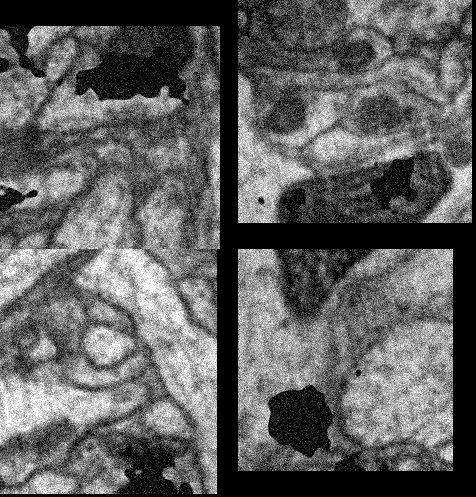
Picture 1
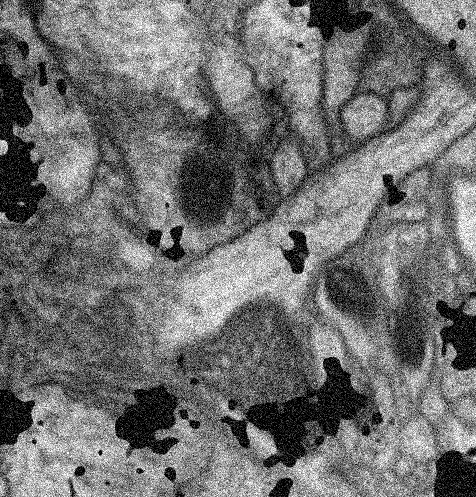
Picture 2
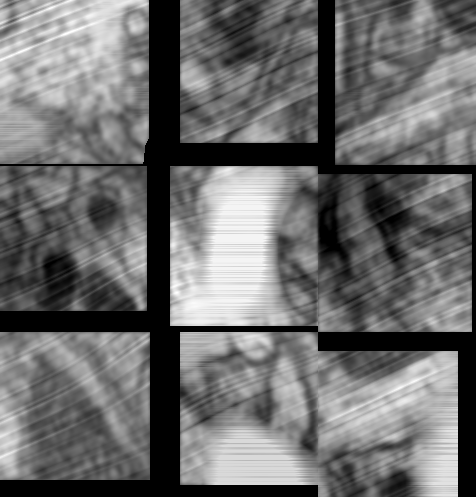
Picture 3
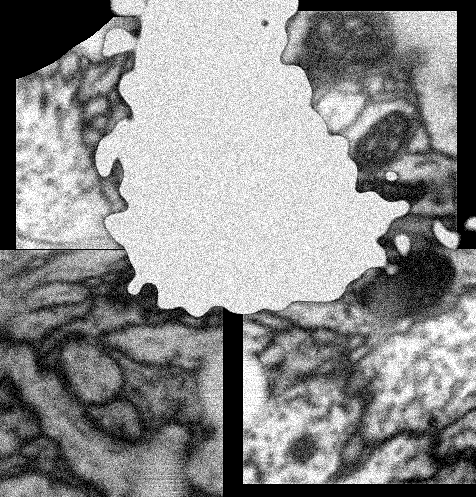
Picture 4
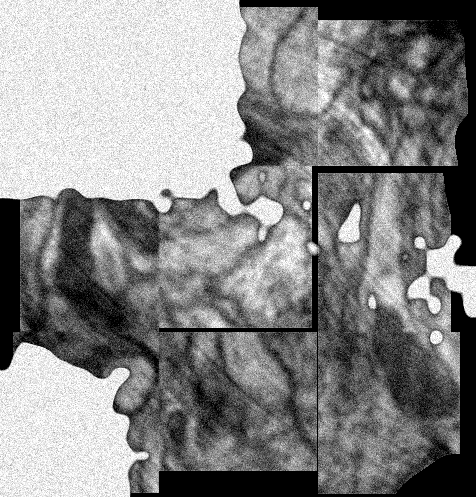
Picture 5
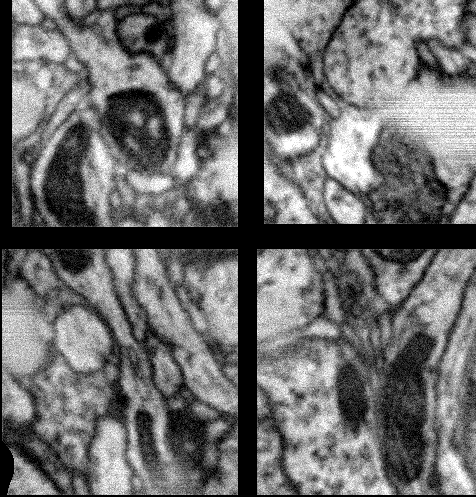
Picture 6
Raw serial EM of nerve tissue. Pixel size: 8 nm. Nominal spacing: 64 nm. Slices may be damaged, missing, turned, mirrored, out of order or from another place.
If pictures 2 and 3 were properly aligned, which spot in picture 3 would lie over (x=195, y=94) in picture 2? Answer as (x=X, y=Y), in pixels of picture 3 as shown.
(x=414, y=259)

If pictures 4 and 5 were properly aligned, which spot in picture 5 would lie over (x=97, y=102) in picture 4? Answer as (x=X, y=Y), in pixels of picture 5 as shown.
(x=379, y=77)

